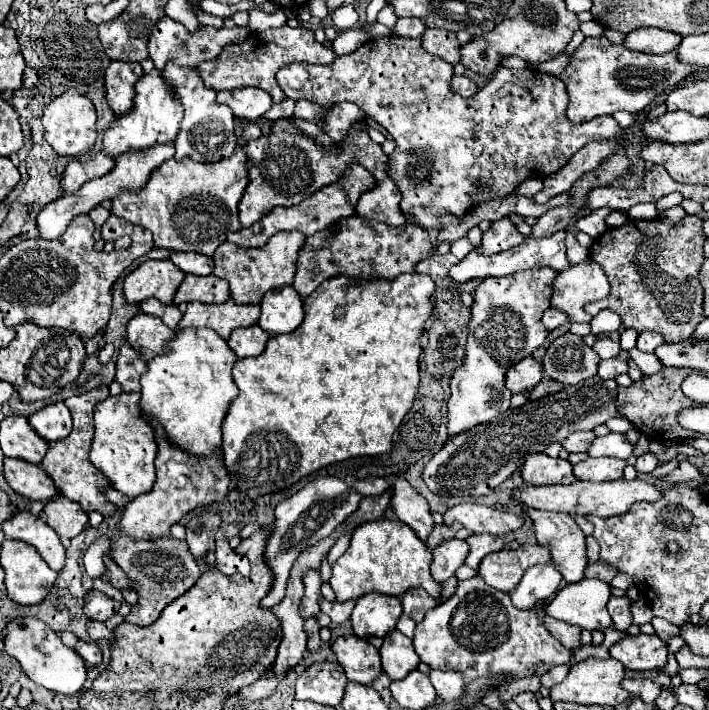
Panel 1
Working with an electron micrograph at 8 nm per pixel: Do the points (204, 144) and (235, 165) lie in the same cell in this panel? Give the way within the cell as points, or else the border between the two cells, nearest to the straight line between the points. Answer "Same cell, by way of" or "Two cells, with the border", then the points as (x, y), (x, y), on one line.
Two cells, with the border (194, 161), (198, 161), (199, 163), (216, 163), (217, 161), (225, 160), (225, 157), (230, 157), (231, 153), (235, 152), (236, 142)

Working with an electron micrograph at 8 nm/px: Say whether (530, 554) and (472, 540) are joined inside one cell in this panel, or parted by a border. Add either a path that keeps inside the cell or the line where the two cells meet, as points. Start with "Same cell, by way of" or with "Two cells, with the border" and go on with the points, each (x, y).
Two cells, with the border (477, 570), (483, 557), (497, 551), (502, 551), (505, 548)

